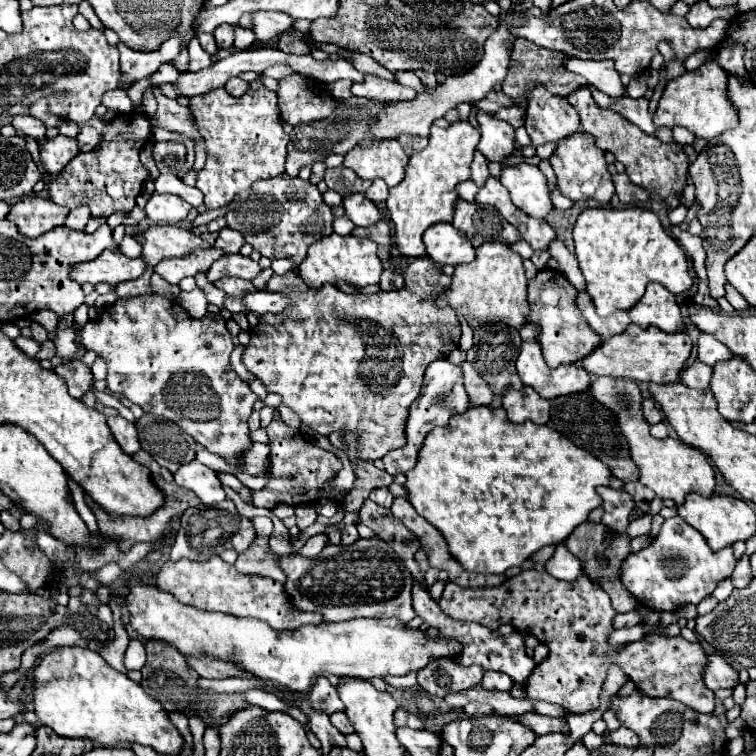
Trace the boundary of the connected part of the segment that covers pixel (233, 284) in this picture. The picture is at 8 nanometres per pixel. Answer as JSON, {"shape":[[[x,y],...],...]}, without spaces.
{"shape":[[[225,276],[225,278],[217,280],[215,286],[221,288],[225,294],[229,294],[229,296],[237,296],[237,298],[243,298],[247,292],[255,292],[255,286],[253,286],[249,280],[231,278],[231,276]]]}

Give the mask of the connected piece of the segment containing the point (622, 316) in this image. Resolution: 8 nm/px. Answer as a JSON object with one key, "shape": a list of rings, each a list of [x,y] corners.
{"shape":[[[581,292],[577,296],[577,308],[581,310],[581,314],[589,320],[591,328],[601,336],[601,338],[611,338],[615,334],[621,334],[627,330],[627,326],[631,324],[627,312],[615,312],[613,316],[607,316],[607,318],[601,318],[595,308],[593,308],[593,302],[589,304],[589,294],[587,292]]]}

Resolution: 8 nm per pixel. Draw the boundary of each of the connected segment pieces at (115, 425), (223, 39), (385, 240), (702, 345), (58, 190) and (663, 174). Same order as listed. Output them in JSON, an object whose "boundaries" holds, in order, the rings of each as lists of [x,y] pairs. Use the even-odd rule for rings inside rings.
{"boundaries":[[[[113,416],[113,418],[107,418],[107,424],[115,436],[115,440],[119,442],[119,446],[127,452],[127,454],[135,454],[141,450],[141,444],[139,444],[139,438],[137,438],[137,428],[135,424],[127,422],[123,416]]],[[[221,24],[215,28],[213,32],[215,40],[217,40],[217,46],[223,48],[223,50],[229,50],[233,46],[233,26],[231,24]]],[[[381,220],[381,222],[373,224],[369,230],[371,230],[369,238],[379,244],[379,258],[389,260],[391,258],[391,230],[389,230],[389,224]]],[[[701,334],[699,336],[699,360],[705,362],[707,366],[715,366],[717,362],[725,362],[731,356],[733,354],[727,350],[727,346],[723,346],[711,334]]],[[[145,112],[117,114],[105,124],[101,144],[87,154],[77,154],[71,164],[47,184],[49,200],[67,208],[89,206],[91,218],[109,218],[115,212],[131,212],[149,178],[149,170],[139,162],[139,152],[149,140],[151,120]]],[[[587,86],[571,92],[567,96],[567,100],[579,112],[583,132],[591,134],[601,150],[611,152],[619,162],[623,162],[625,172],[635,186],[641,186],[647,192],[657,192],[661,196],[661,200],[665,204],[669,204],[671,208],[681,204],[677,194],[681,194],[683,188],[687,186],[687,168],[689,168],[689,158],[687,158],[683,146],[663,144],[655,136],[641,132],[635,124],[625,120],[621,114],[597,108],[597,104],[593,104],[593,96],[591,96]]]]}

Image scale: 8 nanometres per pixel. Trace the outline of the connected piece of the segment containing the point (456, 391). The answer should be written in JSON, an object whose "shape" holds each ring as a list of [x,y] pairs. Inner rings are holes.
{"shape":[[[435,360],[427,366],[427,372],[425,372],[425,382],[423,382],[423,390],[421,390],[421,396],[411,404],[409,408],[409,418],[407,418],[407,444],[403,448],[397,448],[393,452],[389,452],[385,458],[383,458],[383,464],[385,464],[385,470],[395,476],[399,472],[407,472],[411,470],[415,464],[417,464],[417,456],[419,456],[419,450],[423,446],[423,440],[425,436],[435,428],[435,426],[445,426],[449,422],[449,418],[453,414],[459,414],[459,412],[465,412],[469,408],[469,400],[467,400],[467,392],[465,392],[465,386],[463,386],[463,374],[461,374],[461,368],[451,364],[449,360]]]}

